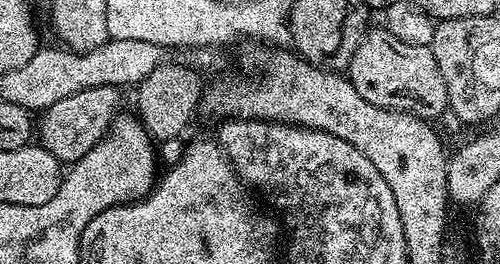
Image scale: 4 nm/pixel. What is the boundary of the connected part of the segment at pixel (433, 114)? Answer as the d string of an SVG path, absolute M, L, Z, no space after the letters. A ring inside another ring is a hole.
M386 26L372 27L366 33L352 56L349 79L365 102L398 112L412 112L428 122L435 122L449 108L445 78L441 78L437 58L433 58L430 47L401 42Z

